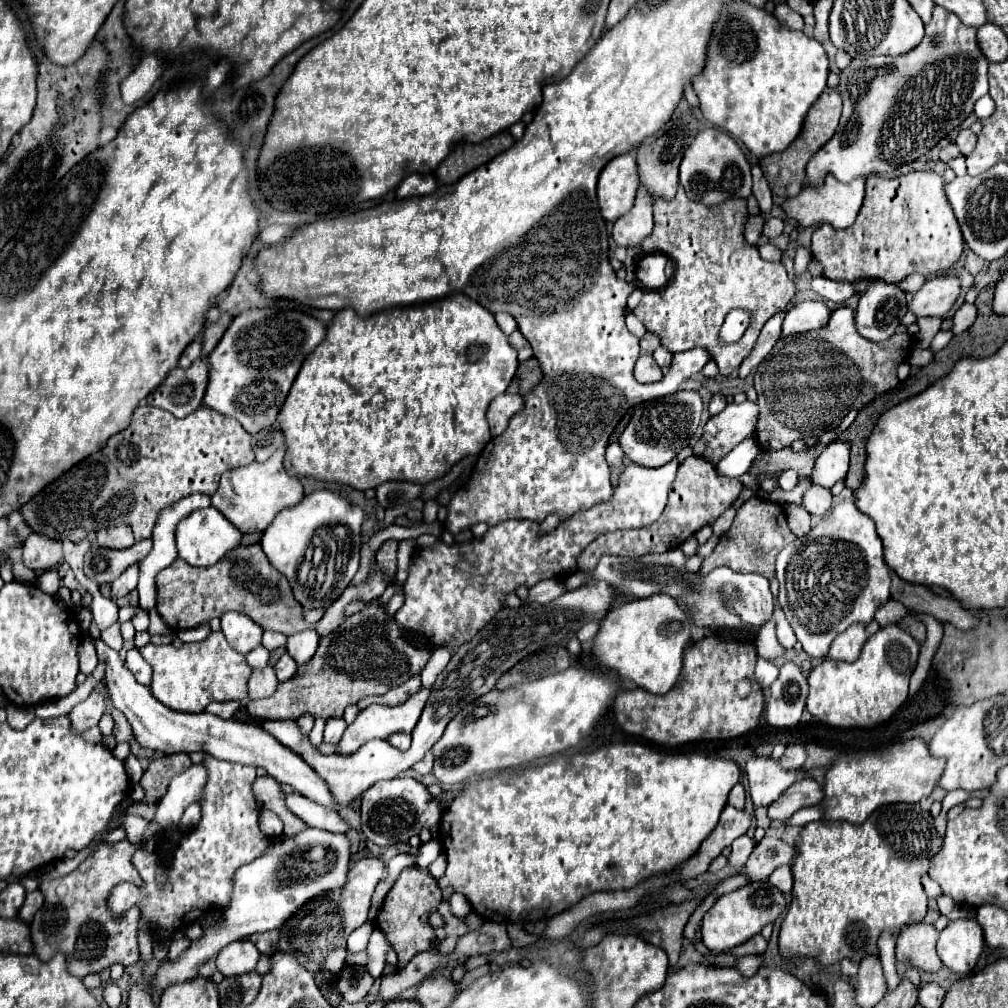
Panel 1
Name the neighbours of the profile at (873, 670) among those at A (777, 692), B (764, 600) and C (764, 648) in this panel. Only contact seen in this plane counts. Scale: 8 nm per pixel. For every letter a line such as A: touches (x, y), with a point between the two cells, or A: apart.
A: touches (807, 690)
B: apart
C: apart

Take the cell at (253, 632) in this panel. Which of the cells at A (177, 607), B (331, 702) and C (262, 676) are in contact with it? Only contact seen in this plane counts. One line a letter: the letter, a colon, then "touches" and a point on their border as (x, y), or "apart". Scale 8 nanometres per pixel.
A: touches (246, 616)
B: apart
C: apart

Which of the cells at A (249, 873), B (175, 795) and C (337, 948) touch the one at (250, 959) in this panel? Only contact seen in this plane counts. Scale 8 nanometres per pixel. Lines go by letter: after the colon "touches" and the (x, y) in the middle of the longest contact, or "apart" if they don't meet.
A: touches (230, 943)
B: apart
C: apart

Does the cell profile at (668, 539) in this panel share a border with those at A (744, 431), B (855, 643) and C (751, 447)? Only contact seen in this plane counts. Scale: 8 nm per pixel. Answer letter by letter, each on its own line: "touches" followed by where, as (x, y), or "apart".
A: touches (708, 460)
B: apart
C: touches (723, 474)

